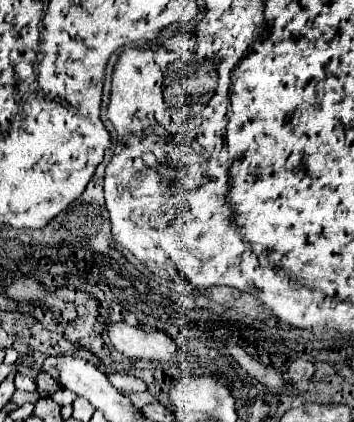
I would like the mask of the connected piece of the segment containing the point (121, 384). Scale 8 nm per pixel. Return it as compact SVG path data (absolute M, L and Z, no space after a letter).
M113 373L113 375L107 375L109 381L115 385L115 389L119 389L121 393L141 393L147 389L145 381L141 381L139 377L135 375L121 375L121 373Z

